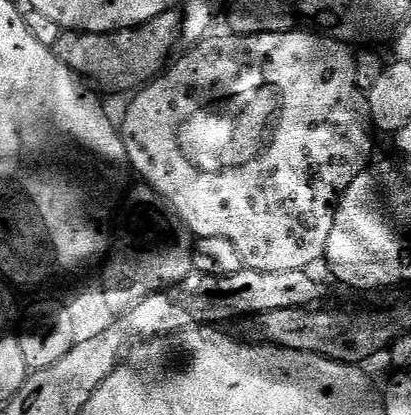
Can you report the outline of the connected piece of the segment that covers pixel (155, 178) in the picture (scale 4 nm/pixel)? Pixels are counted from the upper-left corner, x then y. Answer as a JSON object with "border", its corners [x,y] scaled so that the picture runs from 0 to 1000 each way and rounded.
{"border":[[[706,72],[691,82],[601,82],[594,87],[555,89],[557,92],[523,92],[523,87],[509,87],[499,92],[496,99],[472,108],[467,118],[460,120],[462,130],[445,133],[431,152],[423,147],[399,176],[375,188],[372,195],[360,200],[350,212],[336,214],[331,224],[321,229],[321,236],[326,234],[324,248],[316,251],[314,267],[304,275],[304,296],[292,296],[290,304],[294,333],[304,342],[304,378],[311,398],[316,402],[324,398],[326,414],[343,427],[336,431],[341,431],[350,446],[365,448],[370,458],[409,492],[411,504],[428,516],[431,528],[443,535],[472,576],[533,569],[533,578],[562,578],[562,588],[572,588],[572,598],[582,598],[582,617],[599,651],[628,651],[630,655],[718,655],[720,651],[752,651],[762,646],[762,639],[766,639],[771,629],[779,634],[783,624],[788,624],[796,578],[805,569],[805,549],[820,518],[820,489],[830,484],[830,475],[839,470],[844,453],[854,453],[854,443],[900,398],[898,378],[908,371],[910,316],[903,311],[898,289],[898,239],[891,219],[878,217],[864,193],[861,133],[856,128],[849,133],[852,113],[847,108],[779,82],[735,77],[730,72]]]}

